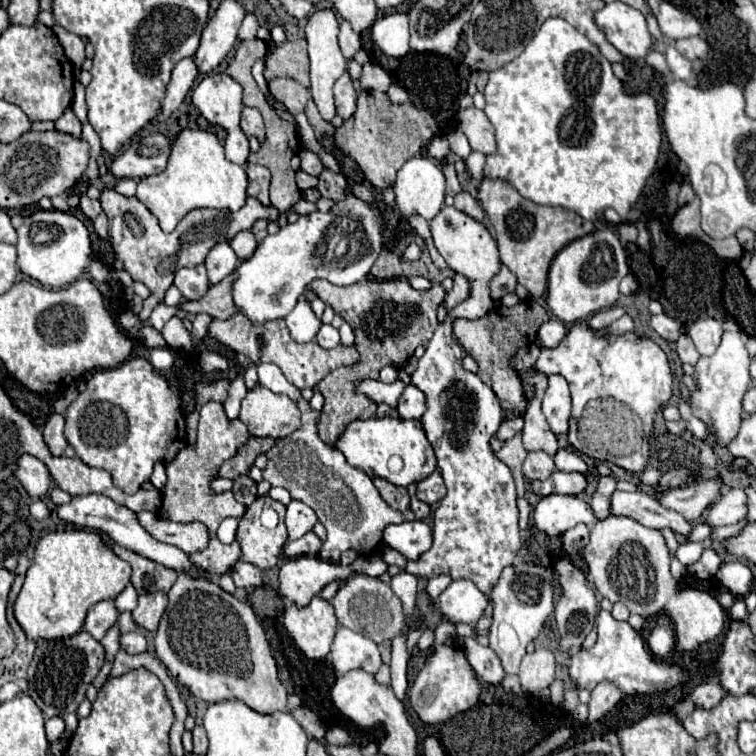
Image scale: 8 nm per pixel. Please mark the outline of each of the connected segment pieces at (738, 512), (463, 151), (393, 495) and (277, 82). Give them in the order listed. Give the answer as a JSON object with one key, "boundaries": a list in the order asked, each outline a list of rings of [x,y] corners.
{"boundaries":[[[[741,488],[727,490],[709,510],[707,522],[713,526],[735,524],[747,516],[747,494]]],[[[451,132],[451,134],[447,134],[447,140],[449,140],[449,144],[451,144],[451,150],[453,150],[459,158],[465,160],[465,158],[471,154],[471,146],[469,146],[469,142],[467,142],[467,138],[465,138],[463,132]]],[[[375,478],[373,484],[377,486],[381,498],[383,498],[391,508],[401,510],[401,512],[403,512],[405,508],[409,508],[409,492],[407,492],[407,488],[393,486],[393,484],[385,482],[383,478]]],[[[273,78],[269,82],[269,90],[271,94],[285,104],[285,108],[293,114],[299,114],[305,110],[307,100],[311,98],[309,90],[305,86],[301,86],[297,80],[293,78]]]]}

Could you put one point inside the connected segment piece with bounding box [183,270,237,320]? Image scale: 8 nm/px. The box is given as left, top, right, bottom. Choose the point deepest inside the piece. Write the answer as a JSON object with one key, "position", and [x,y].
{"position":[218,303]}

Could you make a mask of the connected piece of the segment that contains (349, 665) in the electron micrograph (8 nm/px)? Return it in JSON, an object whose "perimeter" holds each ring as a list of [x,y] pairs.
{"perimeter":[[[341,626],[337,628],[335,642],[331,646],[331,664],[335,676],[343,676],[357,668],[365,670],[367,674],[375,674],[383,662],[373,640]]]}

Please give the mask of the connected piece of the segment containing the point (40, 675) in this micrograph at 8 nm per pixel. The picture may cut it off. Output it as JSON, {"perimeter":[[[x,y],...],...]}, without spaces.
{"perimeter":[[[87,630],[65,638],[65,640],[39,640],[33,662],[29,664],[29,696],[41,708],[41,712],[51,716],[65,716],[75,712],[85,700],[89,684],[99,674],[105,662],[105,648]]]}

